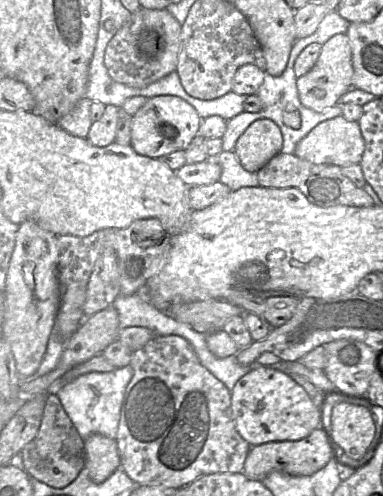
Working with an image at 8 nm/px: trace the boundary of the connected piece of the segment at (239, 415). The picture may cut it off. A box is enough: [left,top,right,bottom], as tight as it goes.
[231,366,319,446]

